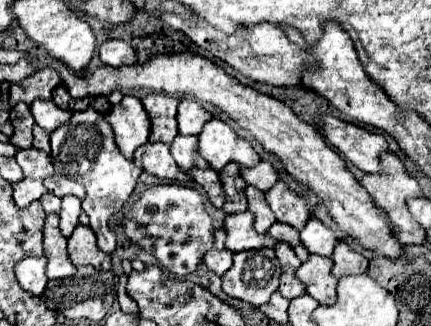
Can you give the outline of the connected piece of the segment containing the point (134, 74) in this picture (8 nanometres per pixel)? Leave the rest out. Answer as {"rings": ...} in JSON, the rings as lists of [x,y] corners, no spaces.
{"rings":[[[175,54],[175,56],[155,56],[147,60],[145,64],[137,66],[123,66],[123,68],[109,68],[109,66],[99,66],[95,72],[85,74],[83,78],[77,78],[63,62],[51,58],[51,56],[41,56],[31,60],[35,68],[41,66],[51,66],[61,74],[63,86],[69,90],[73,98],[83,98],[83,96],[107,96],[117,88],[151,88],[151,90],[161,90],[167,94],[191,94],[197,100],[205,100],[221,108],[227,116],[231,116],[235,122],[239,122],[241,128],[249,130],[257,142],[265,146],[267,152],[273,152],[283,160],[285,170],[297,180],[315,190],[317,196],[321,196],[323,204],[327,206],[329,214],[337,220],[343,232],[347,232],[351,238],[357,238],[361,246],[375,250],[379,256],[387,258],[397,258],[403,250],[397,238],[393,236],[393,230],[385,222],[385,214],[373,204],[369,194],[363,190],[359,180],[345,168],[345,160],[335,154],[319,136],[319,132],[299,120],[289,106],[283,102],[261,94],[249,86],[239,84],[235,78],[227,76],[225,70],[211,60],[197,56],[197,54]]]}

